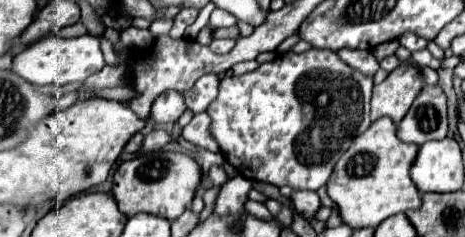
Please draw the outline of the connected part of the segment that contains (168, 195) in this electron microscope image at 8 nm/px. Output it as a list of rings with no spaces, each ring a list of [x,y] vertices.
[[[177,151],[141,153],[139,157],[123,161],[117,167],[113,175],[111,195],[115,197],[119,211],[125,213],[127,217],[133,217],[143,211],[175,221],[193,201],[195,187],[199,185],[199,181],[201,181],[201,167],[187,153],[177,153]]]

